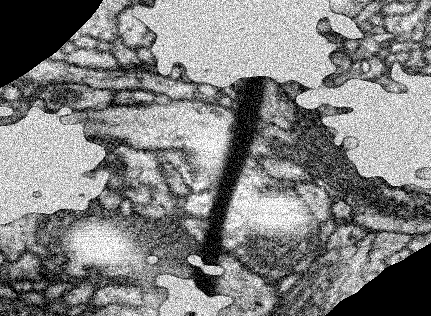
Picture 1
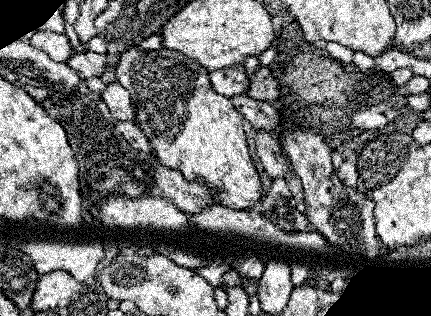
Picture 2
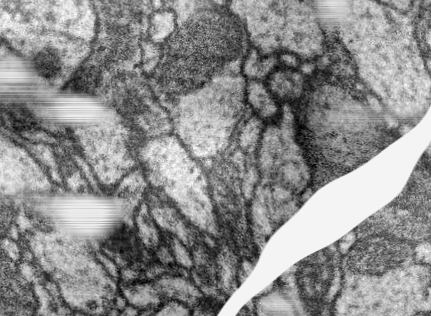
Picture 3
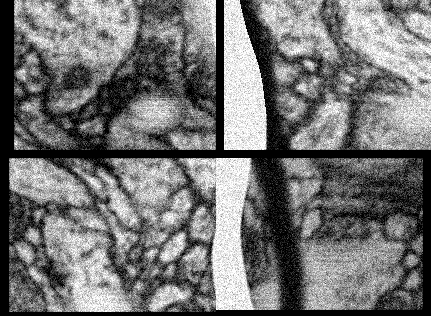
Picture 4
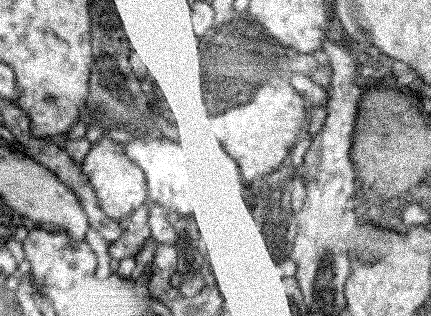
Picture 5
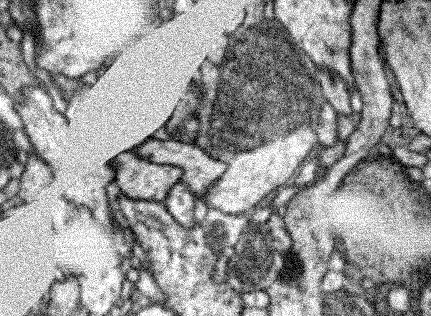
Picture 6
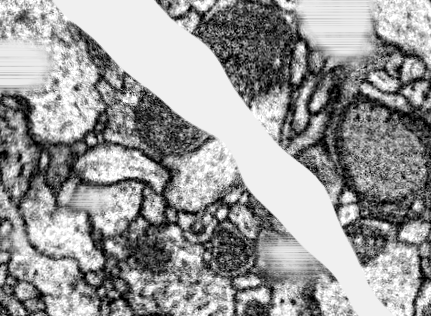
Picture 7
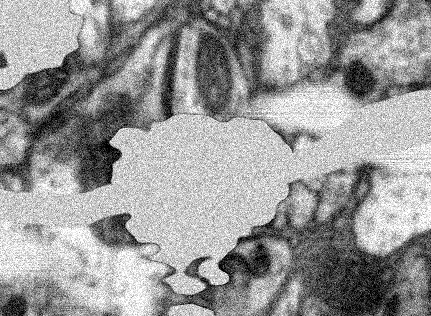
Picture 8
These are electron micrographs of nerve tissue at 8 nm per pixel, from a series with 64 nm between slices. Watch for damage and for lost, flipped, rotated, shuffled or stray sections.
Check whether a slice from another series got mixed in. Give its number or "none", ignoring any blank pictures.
8

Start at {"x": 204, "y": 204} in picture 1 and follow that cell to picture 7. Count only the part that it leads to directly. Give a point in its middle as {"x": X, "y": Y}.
{"x": 323, "y": 93}

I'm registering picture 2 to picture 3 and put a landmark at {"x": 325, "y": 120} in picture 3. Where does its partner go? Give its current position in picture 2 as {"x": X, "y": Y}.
{"x": 305, "y": 85}

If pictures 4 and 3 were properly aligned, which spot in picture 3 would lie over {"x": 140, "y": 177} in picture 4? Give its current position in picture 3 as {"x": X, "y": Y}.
{"x": 98, "y": 165}

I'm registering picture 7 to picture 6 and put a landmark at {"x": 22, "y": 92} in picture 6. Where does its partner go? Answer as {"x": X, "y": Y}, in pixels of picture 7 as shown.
{"x": 19, "y": 175}

